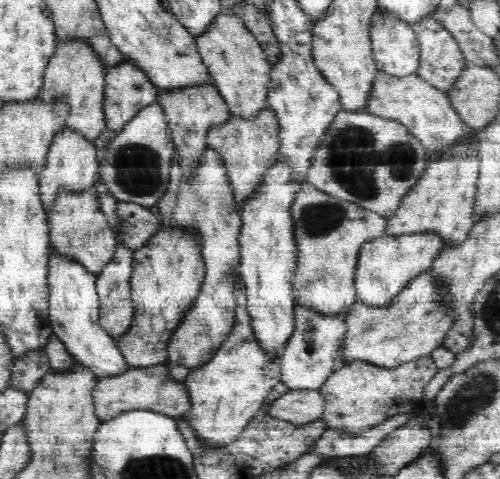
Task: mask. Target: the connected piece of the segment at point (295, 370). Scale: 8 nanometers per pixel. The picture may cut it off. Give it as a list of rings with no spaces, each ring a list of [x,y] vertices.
[[[296,300],[296,306],[295,306],[295,312],[294,312],[295,330],[294,330],[293,334],[290,336],[290,338],[287,340],[286,346],[283,347],[282,354],[280,354],[280,358],[278,359],[280,369],[281,369],[280,381],[282,381],[282,383],[286,384],[286,386],[289,388],[289,390],[296,390],[296,389],[316,390],[316,389],[319,389],[326,382],[326,380],[328,380],[329,375],[334,373],[337,370],[338,358],[340,358],[343,354],[342,348],[344,348],[344,340],[346,339],[346,336],[349,331],[348,314],[349,314],[349,308],[346,312],[336,312],[334,315],[322,314],[320,311],[314,311],[313,308],[310,308],[309,304],[305,303],[305,300]]]

